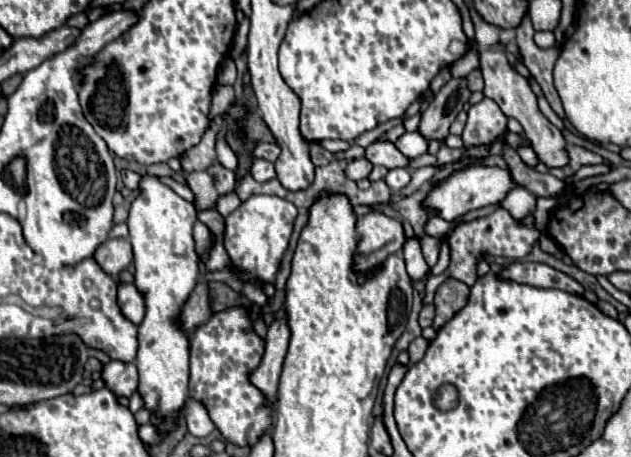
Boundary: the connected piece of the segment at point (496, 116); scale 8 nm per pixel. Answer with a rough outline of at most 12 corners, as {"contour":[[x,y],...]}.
{"contour":[[484,98],[468,110],[464,146],[496,140],[508,118]]}

